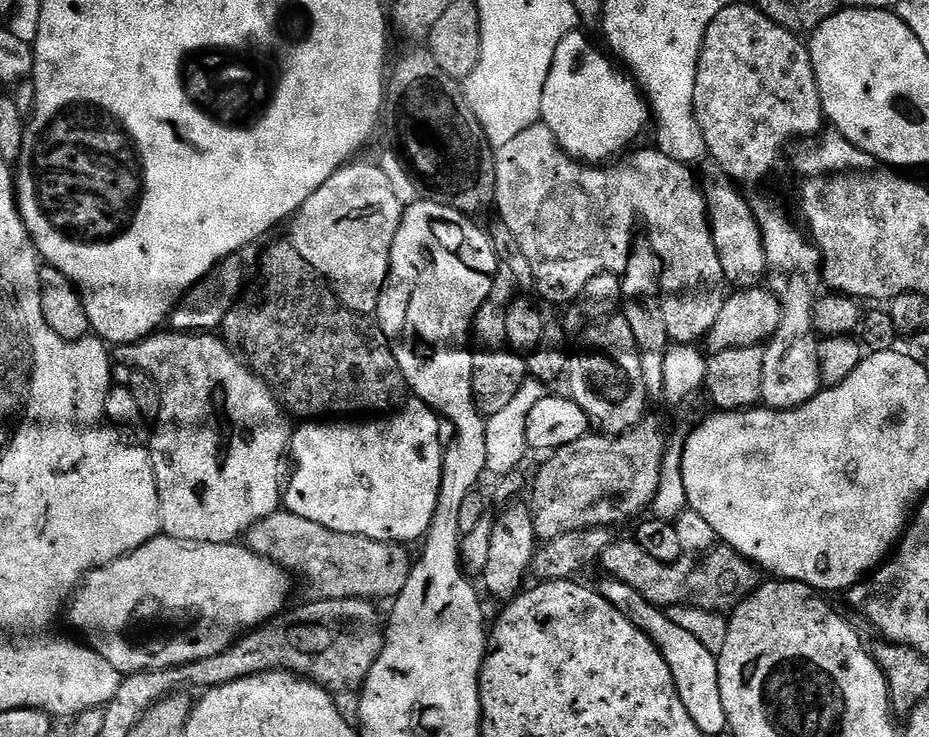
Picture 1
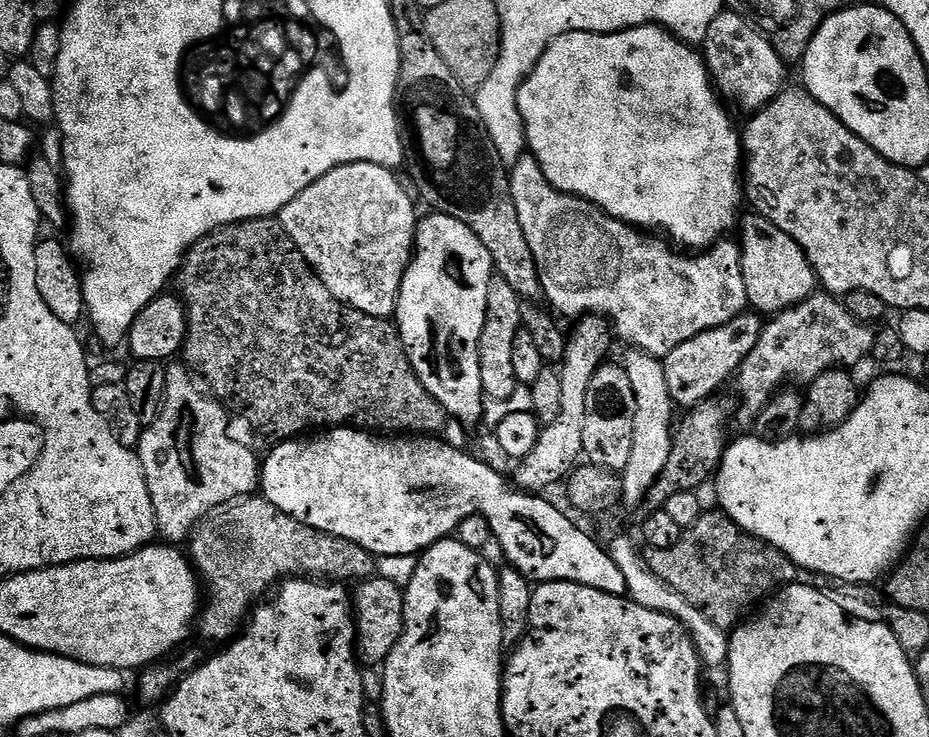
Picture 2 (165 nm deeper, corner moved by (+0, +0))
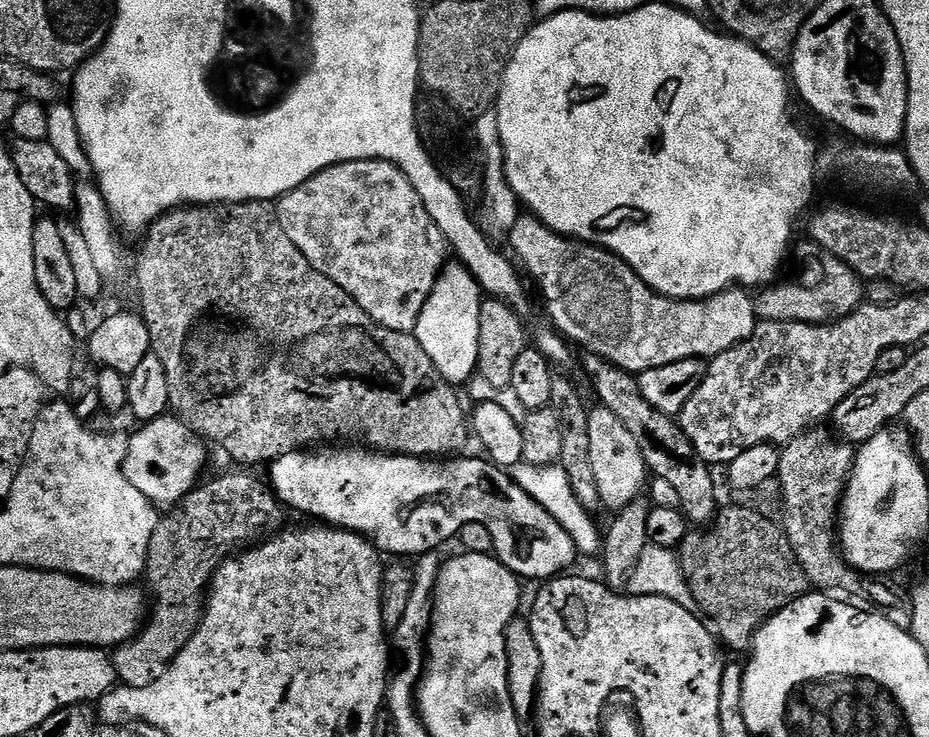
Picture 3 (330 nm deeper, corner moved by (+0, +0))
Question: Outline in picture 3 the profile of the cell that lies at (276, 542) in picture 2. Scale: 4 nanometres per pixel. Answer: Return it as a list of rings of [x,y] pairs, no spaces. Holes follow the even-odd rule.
[[[247,471],[228,472],[217,480],[201,483],[167,514],[161,515],[156,524],[154,538],[150,538],[148,561],[144,567],[147,587],[150,589],[154,607],[150,619],[143,629],[126,644],[121,644],[111,653],[116,679],[126,688],[145,688],[150,682],[158,682],[162,674],[174,662],[174,658],[192,640],[200,617],[204,615],[204,601],[212,575],[218,571],[225,560],[277,535],[285,527],[286,509],[276,498],[275,492],[267,483],[247,476]]]

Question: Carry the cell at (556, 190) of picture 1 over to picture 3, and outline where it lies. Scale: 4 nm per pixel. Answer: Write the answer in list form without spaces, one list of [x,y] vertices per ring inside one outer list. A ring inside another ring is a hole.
[[[522,214],[517,218],[514,230],[510,233],[511,240],[512,248],[516,251],[515,259],[528,267],[529,274],[536,279],[544,295],[544,304],[552,319],[551,327],[573,345],[581,344],[585,353],[606,358],[627,372],[639,374],[683,360],[707,361],[749,339],[757,326],[753,297],[739,286],[726,288],[705,300],[672,300],[668,296],[660,296],[650,286],[646,286],[646,282],[642,282],[636,271],[622,262],[622,258],[597,245],[559,236],[531,214]]]

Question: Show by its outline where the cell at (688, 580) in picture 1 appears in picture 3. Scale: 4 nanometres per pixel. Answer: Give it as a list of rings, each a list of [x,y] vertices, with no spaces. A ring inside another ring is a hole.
[[[721,507],[710,526],[703,530],[689,531],[679,546],[678,555],[680,569],[692,587],[695,607],[710,621],[719,643],[725,649],[733,648],[736,652],[747,653],[761,626],[771,616],[792,605],[799,596],[805,595],[810,588],[783,527],[752,508]]]

